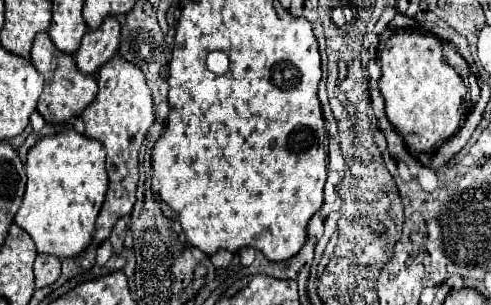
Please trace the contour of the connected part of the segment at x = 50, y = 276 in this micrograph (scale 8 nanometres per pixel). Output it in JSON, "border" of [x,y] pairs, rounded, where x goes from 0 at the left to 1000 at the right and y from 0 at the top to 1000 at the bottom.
{"border":[[[75,830],[75,849],[71,849],[71,934],[75,941],[92,941],[116,921],[120,895],[124,895],[124,849],[116,836]]]}

